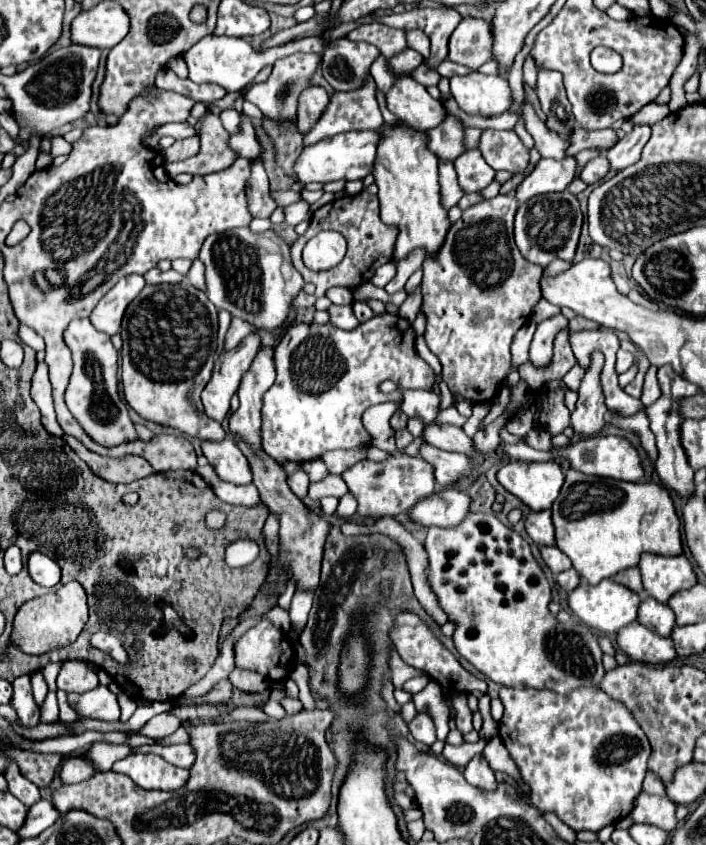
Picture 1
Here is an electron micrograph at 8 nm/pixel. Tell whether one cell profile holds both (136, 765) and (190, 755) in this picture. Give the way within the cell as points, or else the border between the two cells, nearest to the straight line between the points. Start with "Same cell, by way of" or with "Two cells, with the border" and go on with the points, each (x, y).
Two cells, with the border (134, 755), (154, 754), (156, 756), (160, 756), (160, 758), (163, 758), (164, 760), (166, 760), (166, 762), (169, 762), (174, 766), (191, 769)

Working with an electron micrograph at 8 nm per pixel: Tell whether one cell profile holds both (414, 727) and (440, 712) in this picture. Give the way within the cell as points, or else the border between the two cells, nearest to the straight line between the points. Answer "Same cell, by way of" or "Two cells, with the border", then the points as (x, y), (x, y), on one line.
Two cells, with the border (418, 713), (430, 715), (433, 724), (436, 728), (437, 740)

